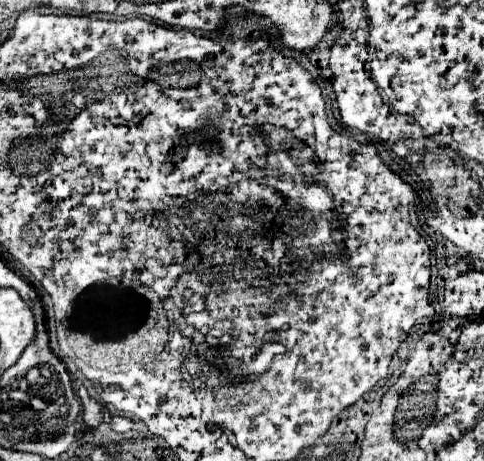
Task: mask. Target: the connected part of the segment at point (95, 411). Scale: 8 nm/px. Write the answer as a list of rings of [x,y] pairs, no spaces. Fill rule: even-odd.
[[[81,387],[79,389],[79,399],[81,399],[81,405],[83,405],[83,421],[89,425],[89,427],[99,427],[103,421],[105,421],[105,407],[97,401],[93,401],[89,395],[87,395],[87,389]]]

